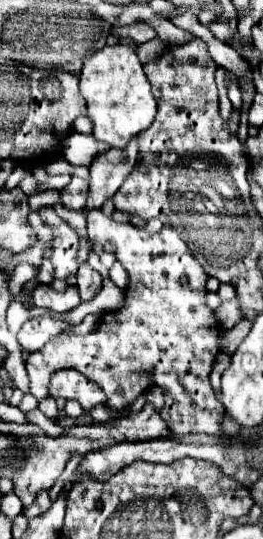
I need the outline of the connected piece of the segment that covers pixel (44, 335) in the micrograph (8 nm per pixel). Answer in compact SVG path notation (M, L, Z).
M41 316L41 318L33 318L27 320L19 334L17 334L17 342L21 344L23 350L33 352L39 350L47 340L51 340L55 334L63 332L65 328L69 328L69 324L63 324L61 320L53 318L53 316Z

